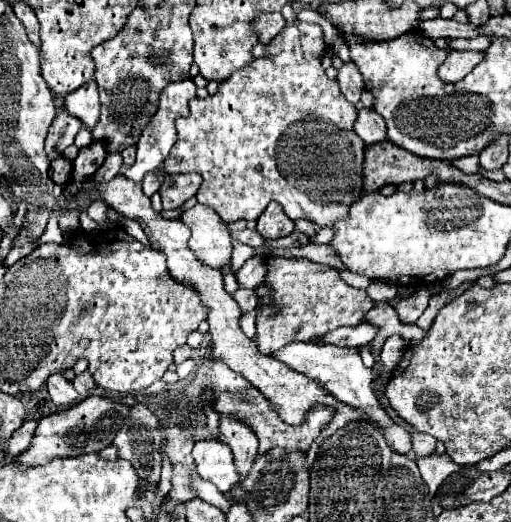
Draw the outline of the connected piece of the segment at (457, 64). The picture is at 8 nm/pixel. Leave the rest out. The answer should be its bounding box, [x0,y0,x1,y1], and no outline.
[439,52,483,82]

